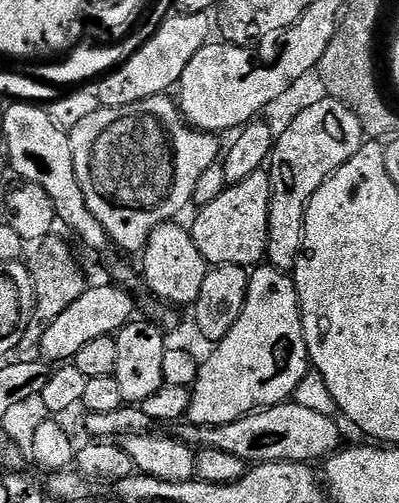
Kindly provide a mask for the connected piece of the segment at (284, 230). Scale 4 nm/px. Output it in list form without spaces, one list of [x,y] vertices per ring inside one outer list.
[[[332,99],[313,101],[285,130],[280,130],[273,147],[273,156],[267,162],[267,172],[273,198],[269,204],[269,242],[265,248],[268,264],[277,269],[292,271],[301,256],[301,238],[305,235],[305,212],[309,201],[323,187],[323,183],[332,173],[339,171],[355,151],[359,151],[366,140],[365,132],[361,130],[359,119],[342,103]]]

